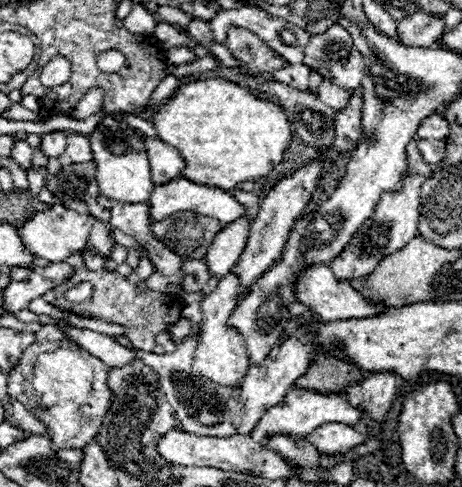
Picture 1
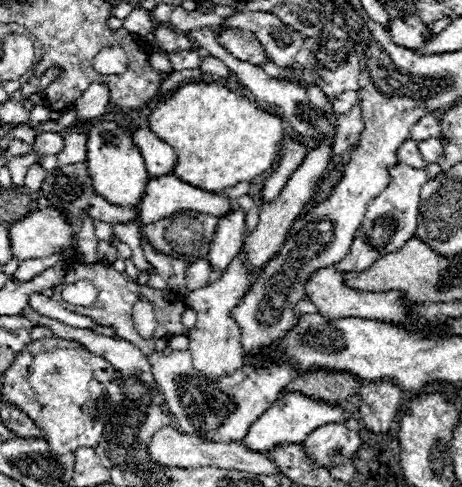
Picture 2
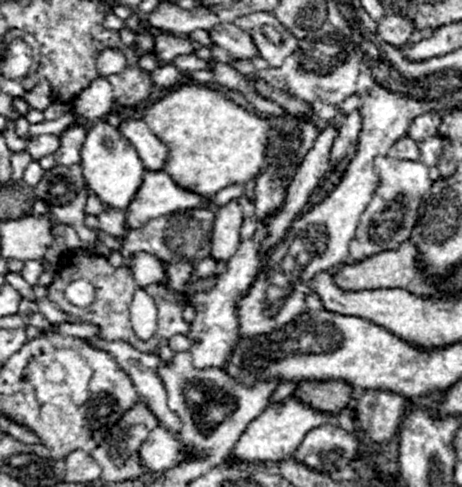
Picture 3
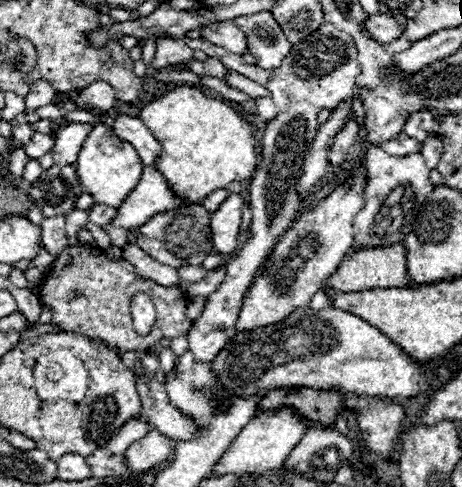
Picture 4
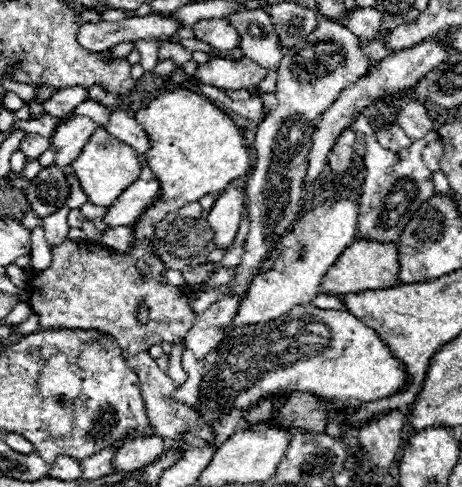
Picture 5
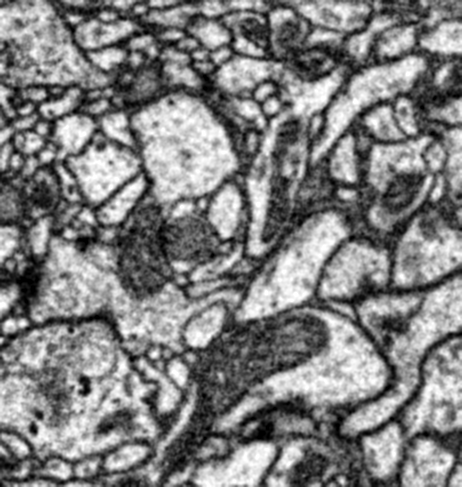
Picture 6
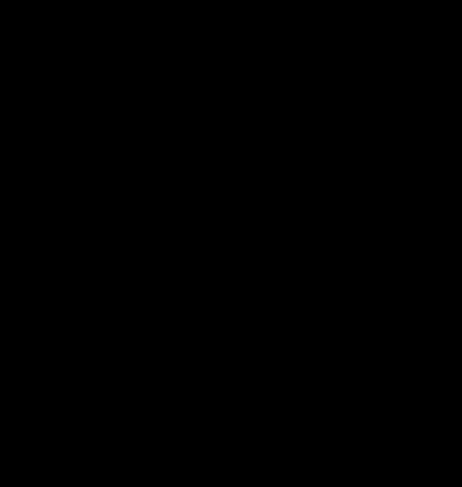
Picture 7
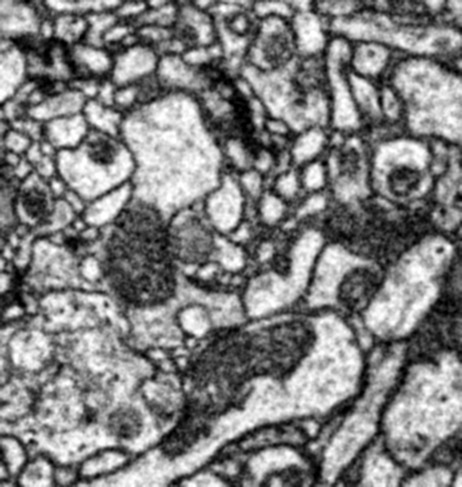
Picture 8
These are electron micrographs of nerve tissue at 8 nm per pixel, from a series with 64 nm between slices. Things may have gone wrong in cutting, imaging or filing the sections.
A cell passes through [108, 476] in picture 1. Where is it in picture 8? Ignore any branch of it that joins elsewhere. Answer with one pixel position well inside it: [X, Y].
[37, 479]

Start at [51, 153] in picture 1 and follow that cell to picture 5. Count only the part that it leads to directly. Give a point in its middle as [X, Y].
[33, 145]

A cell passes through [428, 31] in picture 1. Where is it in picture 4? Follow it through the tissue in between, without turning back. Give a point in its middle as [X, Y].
[382, 27]

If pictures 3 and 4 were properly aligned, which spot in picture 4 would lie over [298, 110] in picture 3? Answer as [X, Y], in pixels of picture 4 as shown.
[298, 110]

